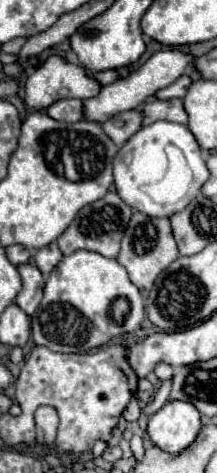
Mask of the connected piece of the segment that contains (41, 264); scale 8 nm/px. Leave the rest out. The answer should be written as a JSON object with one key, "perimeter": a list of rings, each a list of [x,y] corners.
{"perimeter":[[[53,241],[53,243],[37,249],[37,253],[35,253],[35,265],[37,265],[39,271],[43,273],[43,277],[47,277],[47,275],[55,269],[57,261],[61,261],[61,257],[63,257],[63,253],[59,251],[57,243]]]}

